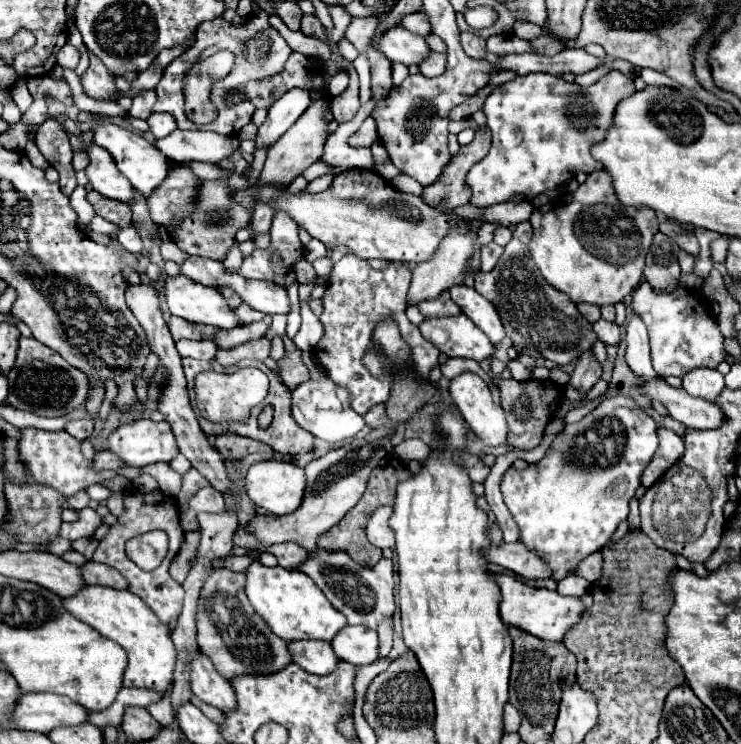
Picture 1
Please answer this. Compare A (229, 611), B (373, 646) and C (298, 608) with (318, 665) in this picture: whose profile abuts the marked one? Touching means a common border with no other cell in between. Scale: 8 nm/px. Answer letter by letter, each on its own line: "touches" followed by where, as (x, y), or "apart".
A: touches (289, 653)
B: touches (335, 652)
C: touches (310, 640)

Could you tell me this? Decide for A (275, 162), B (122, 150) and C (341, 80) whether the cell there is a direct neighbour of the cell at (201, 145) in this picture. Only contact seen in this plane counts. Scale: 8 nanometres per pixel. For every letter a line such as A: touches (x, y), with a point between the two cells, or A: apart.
A: apart
B: touches (165, 154)
C: apart

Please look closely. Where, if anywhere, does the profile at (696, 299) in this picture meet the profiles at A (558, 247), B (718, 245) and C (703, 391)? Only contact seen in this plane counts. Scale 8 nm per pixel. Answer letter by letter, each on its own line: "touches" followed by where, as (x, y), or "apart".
A: touches (637, 286)
B: apart
C: touches (698, 367)

